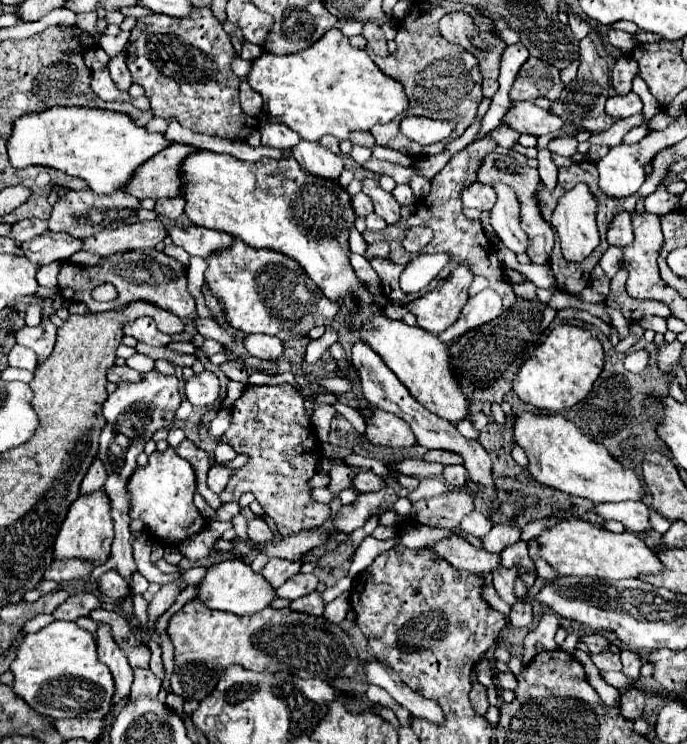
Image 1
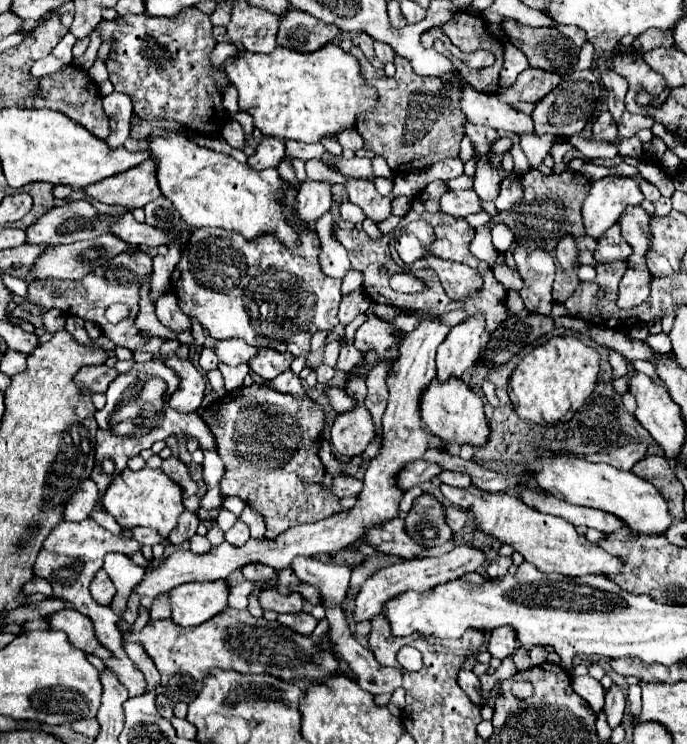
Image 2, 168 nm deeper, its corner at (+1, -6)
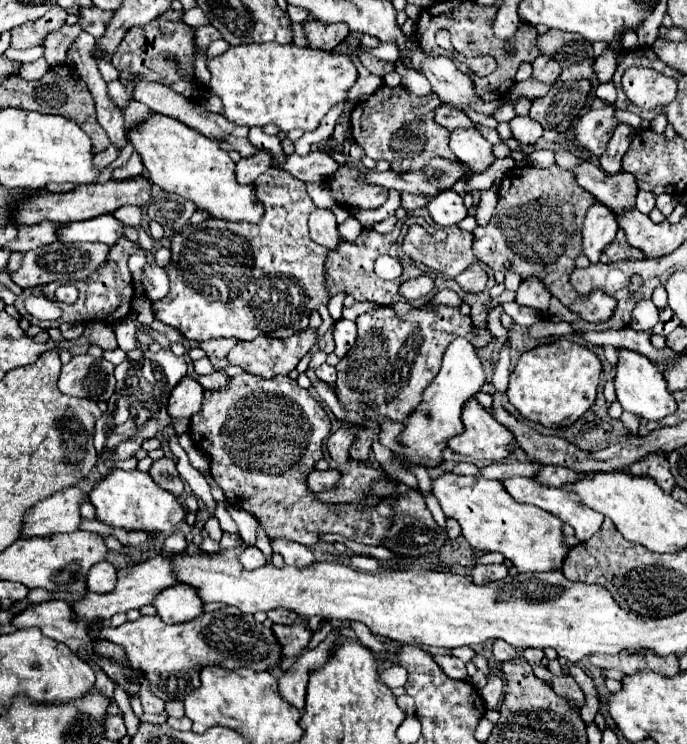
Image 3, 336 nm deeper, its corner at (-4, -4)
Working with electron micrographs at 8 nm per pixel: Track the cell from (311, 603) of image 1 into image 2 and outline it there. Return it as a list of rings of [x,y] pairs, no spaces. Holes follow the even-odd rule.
[[[307,612],[279,614],[277,622],[287,626],[287,628],[291,628],[291,630],[295,630],[295,632],[299,632],[299,634],[305,634],[305,636],[309,636],[315,630],[315,626],[317,626],[317,620],[311,614],[307,614]]]

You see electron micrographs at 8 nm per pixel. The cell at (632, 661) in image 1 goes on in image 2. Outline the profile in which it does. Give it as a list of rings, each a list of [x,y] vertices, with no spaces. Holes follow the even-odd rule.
[[[613,684],[613,686],[607,690],[607,694],[605,694],[605,706],[603,706],[603,710],[605,710],[605,714],[607,714],[607,722],[609,722],[611,728],[615,728],[615,726],[621,722],[623,712],[625,712],[625,702],[627,702],[627,700],[625,700],[623,688]]]

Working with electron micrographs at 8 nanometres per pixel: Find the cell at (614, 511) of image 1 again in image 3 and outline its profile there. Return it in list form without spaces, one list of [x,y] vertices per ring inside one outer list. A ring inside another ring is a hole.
[[[516,476],[516,478],[508,478],[508,480],[502,480],[502,486],[506,488],[506,492],[516,498],[518,502],[526,502],[526,504],[534,504],[538,508],[544,508],[546,512],[550,514],[556,514],[556,518],[560,518],[564,524],[570,524],[574,528],[574,536],[584,542],[588,540],[600,526],[602,526],[602,520],[604,516],[592,508],[588,508],[586,504],[582,504],[574,492],[566,492],[564,488],[552,488],[552,486],[542,486],[538,484],[536,480],[532,478],[522,478],[522,476]]]

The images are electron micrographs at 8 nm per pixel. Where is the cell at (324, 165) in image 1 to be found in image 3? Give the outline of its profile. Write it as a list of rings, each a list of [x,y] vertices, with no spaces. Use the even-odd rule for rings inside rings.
[[[318,208],[310,214],[310,236],[316,244],[328,250],[336,250],[336,244],[340,244],[340,234],[336,226],[336,216],[330,210]]]

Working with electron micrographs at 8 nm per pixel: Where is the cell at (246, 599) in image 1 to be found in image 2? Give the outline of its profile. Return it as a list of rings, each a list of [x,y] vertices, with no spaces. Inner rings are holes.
[[[189,582],[171,590],[171,618],[179,626],[195,626],[227,608],[229,582]]]

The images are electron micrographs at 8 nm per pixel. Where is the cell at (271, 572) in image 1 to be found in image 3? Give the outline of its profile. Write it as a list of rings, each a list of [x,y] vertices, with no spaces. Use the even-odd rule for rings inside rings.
[[[250,546],[240,554],[240,562],[246,570],[254,570],[254,568],[260,568],[266,564],[266,556],[256,546]]]

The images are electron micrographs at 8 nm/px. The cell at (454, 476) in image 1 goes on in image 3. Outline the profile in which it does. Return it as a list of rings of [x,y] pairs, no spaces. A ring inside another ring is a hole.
[[[446,472],[432,482],[432,494],[446,518],[454,518],[460,524],[462,536],[474,550],[500,552],[518,572],[548,572],[550,568],[562,568],[568,548],[564,546],[560,518],[532,504],[516,502],[504,492],[502,482],[488,480],[482,474],[458,476]]]

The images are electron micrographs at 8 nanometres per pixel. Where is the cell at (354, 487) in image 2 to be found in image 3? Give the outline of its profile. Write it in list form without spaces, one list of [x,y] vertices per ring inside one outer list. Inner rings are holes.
[[[330,468],[326,472],[310,472],[308,476],[308,486],[312,488],[312,492],[322,492],[322,490],[330,490],[334,488],[334,484],[340,480],[340,472],[336,468]]]

